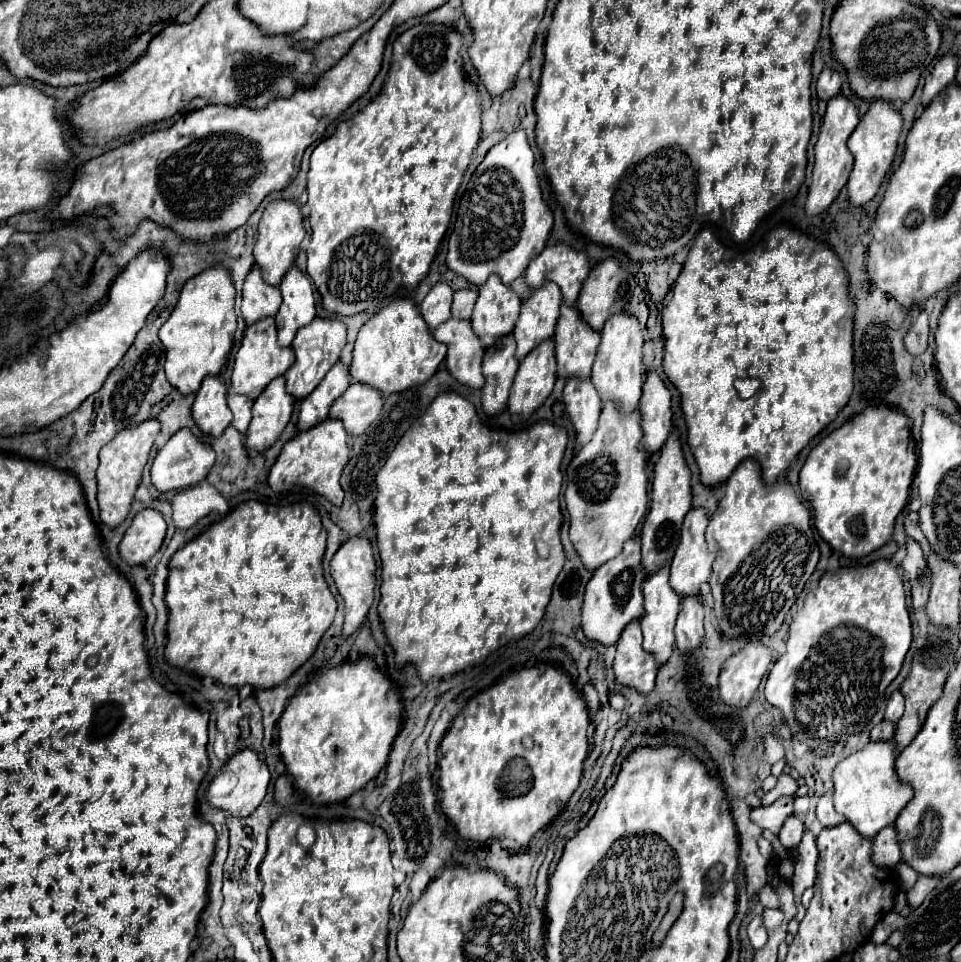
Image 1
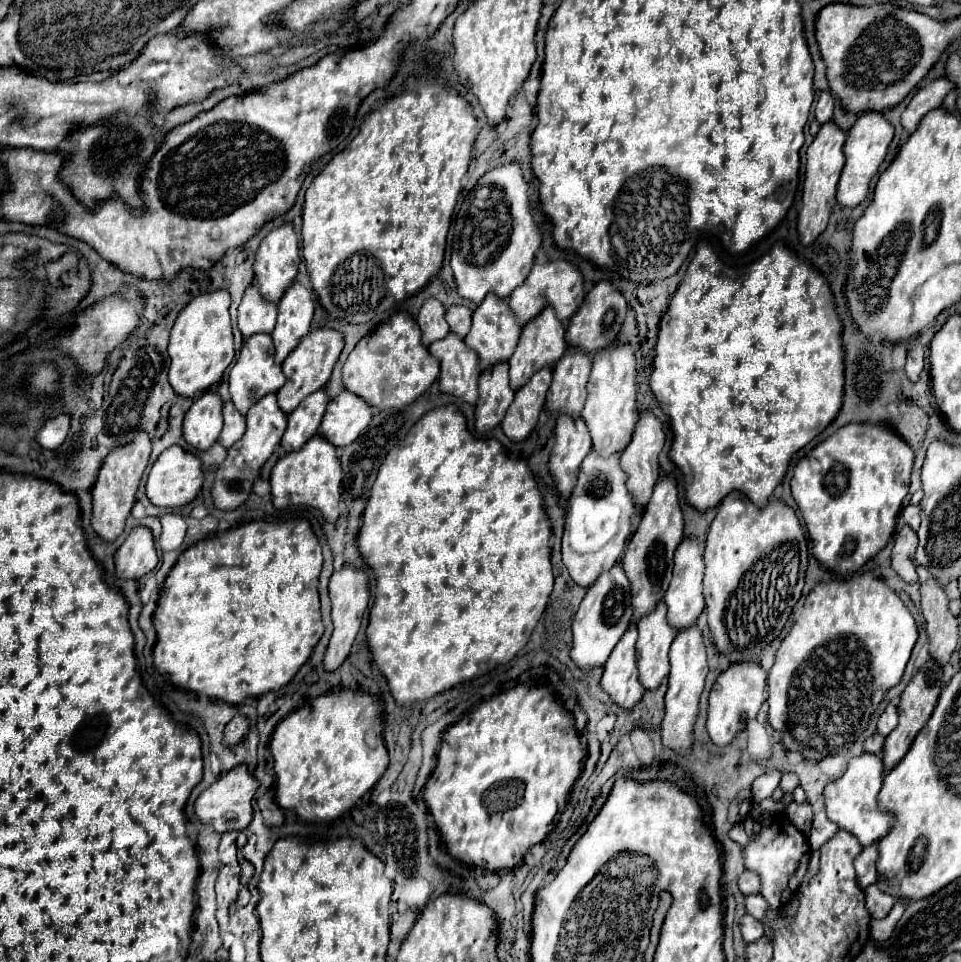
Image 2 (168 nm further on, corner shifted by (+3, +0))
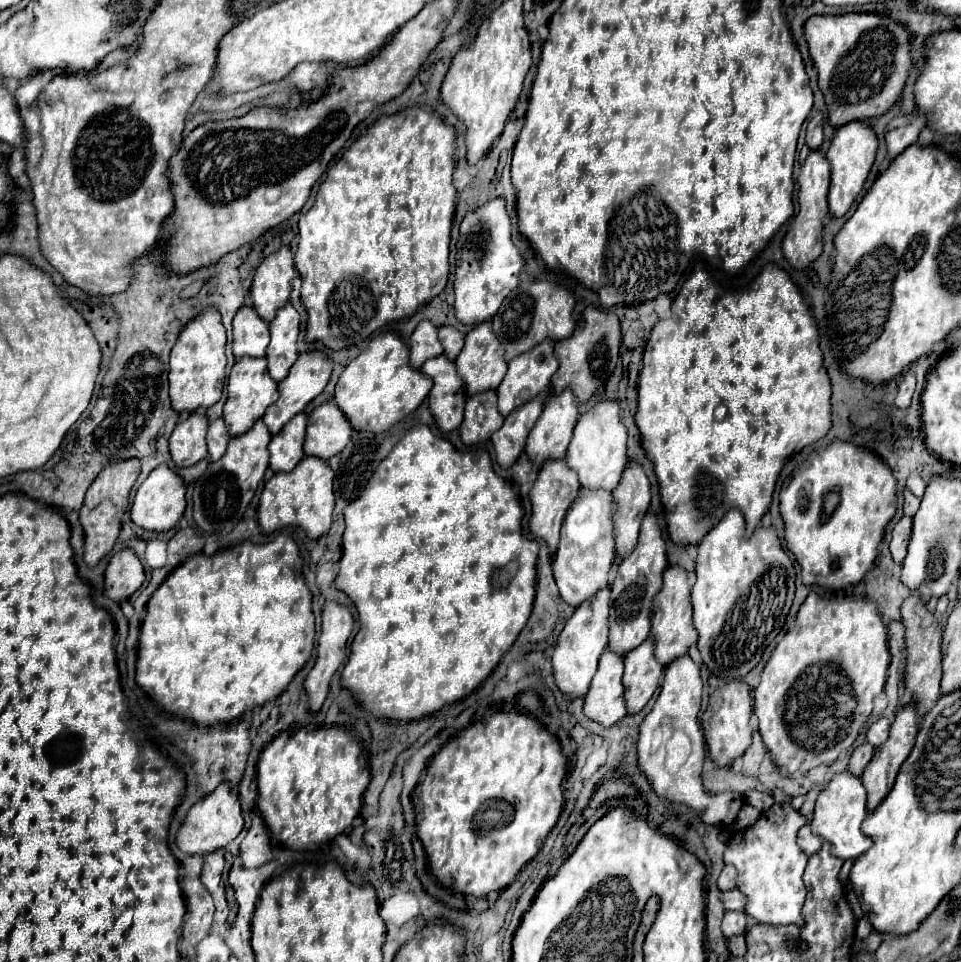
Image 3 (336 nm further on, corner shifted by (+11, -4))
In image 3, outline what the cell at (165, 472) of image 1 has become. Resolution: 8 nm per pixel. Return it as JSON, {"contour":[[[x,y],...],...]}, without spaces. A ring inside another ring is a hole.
{"contour":[[[160,465],[138,487],[134,503],[132,503],[132,509],[130,509],[130,517],[132,517],[132,521],[138,527],[142,527],[146,531],[154,531],[154,533],[170,531],[178,523],[178,519],[182,517],[182,513],[184,513],[184,507],[186,507],[184,493],[186,493],[184,481],[172,469],[168,469],[166,465]]]}

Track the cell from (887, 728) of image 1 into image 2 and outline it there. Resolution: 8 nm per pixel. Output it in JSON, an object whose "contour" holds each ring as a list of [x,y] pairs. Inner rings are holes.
{"contour":[[[874,733],[874,735],[870,735],[870,737],[864,741],[864,751],[880,755],[880,753],[882,753],[882,749],[884,749],[884,741],[886,741],[886,737],[884,737],[884,735]]]}

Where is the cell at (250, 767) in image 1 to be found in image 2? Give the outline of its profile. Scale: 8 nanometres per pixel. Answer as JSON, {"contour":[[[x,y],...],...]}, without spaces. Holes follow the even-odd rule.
{"contour":[[[240,763],[240,767],[234,767],[232,771],[222,773],[208,789],[200,793],[200,797],[194,803],[194,811],[202,823],[212,823],[212,827],[218,833],[224,831],[240,831],[248,827],[252,821],[252,797],[256,789],[260,787],[260,781]]]}

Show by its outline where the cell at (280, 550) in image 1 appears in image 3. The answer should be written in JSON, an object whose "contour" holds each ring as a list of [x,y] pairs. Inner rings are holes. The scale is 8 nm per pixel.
{"contour":[[[276,537],[266,545],[242,543],[214,557],[192,555],[154,591],[140,631],[136,683],[166,715],[196,725],[238,721],[246,711],[276,699],[310,659],[314,647],[312,597],[300,573],[302,557],[296,543]]]}

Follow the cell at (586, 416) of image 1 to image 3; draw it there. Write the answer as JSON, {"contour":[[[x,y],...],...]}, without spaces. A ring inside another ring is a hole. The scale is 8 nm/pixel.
{"contour":[[[556,459],[548,461],[542,465],[538,479],[530,491],[530,501],[532,501],[532,517],[530,517],[530,531],[538,537],[544,539],[548,545],[550,555],[556,553],[556,547],[560,543],[560,527],[564,521],[564,515],[568,511],[568,505],[576,501],[576,495],[580,491],[580,483],[576,479],[576,473],[568,469],[566,459]]]}

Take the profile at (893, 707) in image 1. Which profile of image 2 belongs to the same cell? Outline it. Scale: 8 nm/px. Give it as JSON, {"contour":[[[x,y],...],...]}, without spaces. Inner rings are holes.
{"contour":[[[890,701],[888,707],[886,707],[886,711],[878,719],[878,731],[882,735],[888,735],[896,725],[898,725],[898,707],[896,707],[894,701]]]}

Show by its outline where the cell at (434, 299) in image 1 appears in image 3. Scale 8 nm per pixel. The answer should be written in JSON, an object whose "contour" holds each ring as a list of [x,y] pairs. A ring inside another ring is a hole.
{"contour":[[[422,321],[410,337],[410,365],[420,369],[424,361],[434,359],[436,355],[444,353],[438,341],[438,327],[430,321]]]}

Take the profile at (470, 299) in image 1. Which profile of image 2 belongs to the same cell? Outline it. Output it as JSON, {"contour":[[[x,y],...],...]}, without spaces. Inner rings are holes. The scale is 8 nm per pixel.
{"contour":[[[452,305],[446,309],[446,321],[450,325],[450,331],[456,333],[458,337],[466,337],[470,331],[470,321],[472,321],[472,311],[464,305]]]}

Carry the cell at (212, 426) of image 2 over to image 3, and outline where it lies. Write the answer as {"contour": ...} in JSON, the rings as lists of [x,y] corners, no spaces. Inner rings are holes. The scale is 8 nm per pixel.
{"contour":[[[192,413],[176,425],[170,437],[170,455],[176,467],[192,467],[208,457],[206,431],[208,419],[202,413]]]}

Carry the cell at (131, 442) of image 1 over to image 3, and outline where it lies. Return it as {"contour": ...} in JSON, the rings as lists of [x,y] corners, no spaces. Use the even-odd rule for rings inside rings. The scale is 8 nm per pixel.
{"contour":[[[140,459],[118,461],[108,465],[90,485],[84,505],[80,509],[80,523],[84,527],[84,563],[88,567],[98,565],[98,561],[112,551],[120,533],[120,519],[128,507],[128,497],[138,473],[140,473]]]}

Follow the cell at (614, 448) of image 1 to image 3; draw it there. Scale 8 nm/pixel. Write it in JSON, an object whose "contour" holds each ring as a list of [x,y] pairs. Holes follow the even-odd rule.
{"contour":[[[604,489],[598,491],[580,491],[580,497],[568,509],[568,515],[562,525],[560,547],[554,555],[554,579],[560,589],[562,599],[578,607],[584,599],[590,599],[596,591],[604,589],[610,581],[610,567],[616,557],[614,535],[612,535],[612,495]]]}

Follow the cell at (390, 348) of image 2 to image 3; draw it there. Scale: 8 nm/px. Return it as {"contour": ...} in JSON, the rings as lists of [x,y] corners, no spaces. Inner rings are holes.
{"contour":[[[396,333],[372,339],[368,349],[348,363],[336,385],[334,401],[358,431],[388,431],[402,417],[410,415],[430,393],[432,379],[408,363],[408,349]]]}

